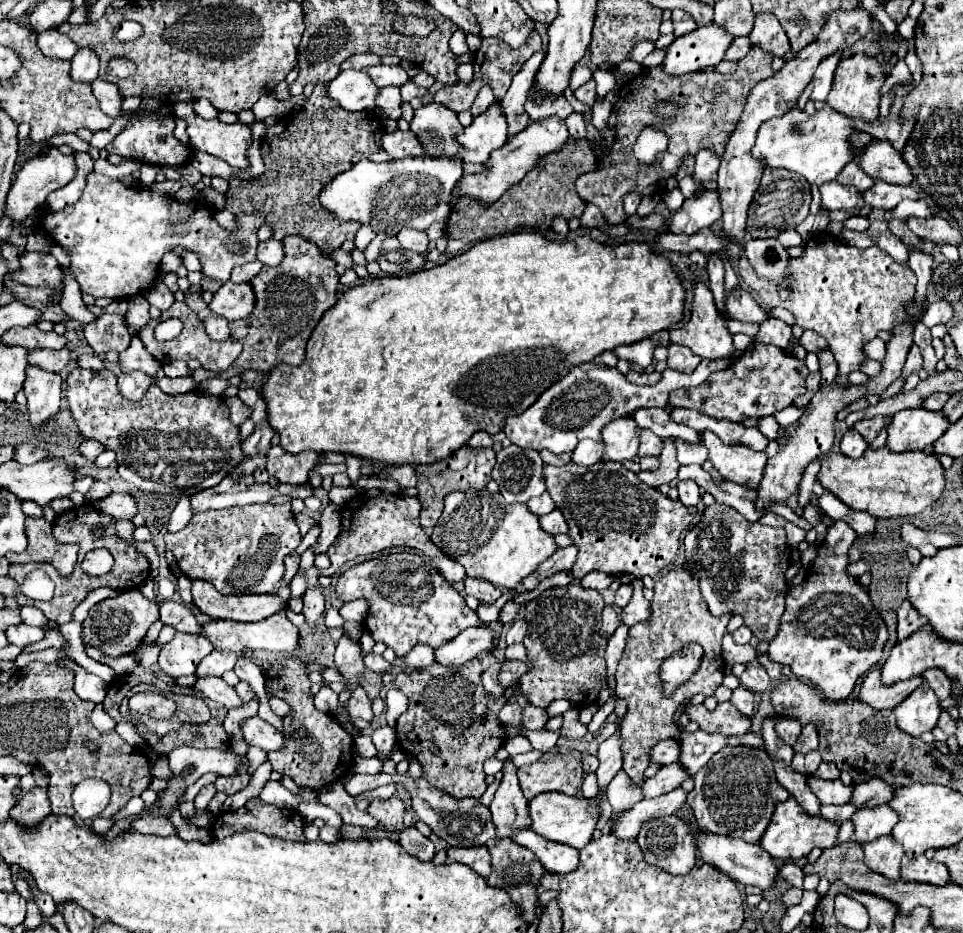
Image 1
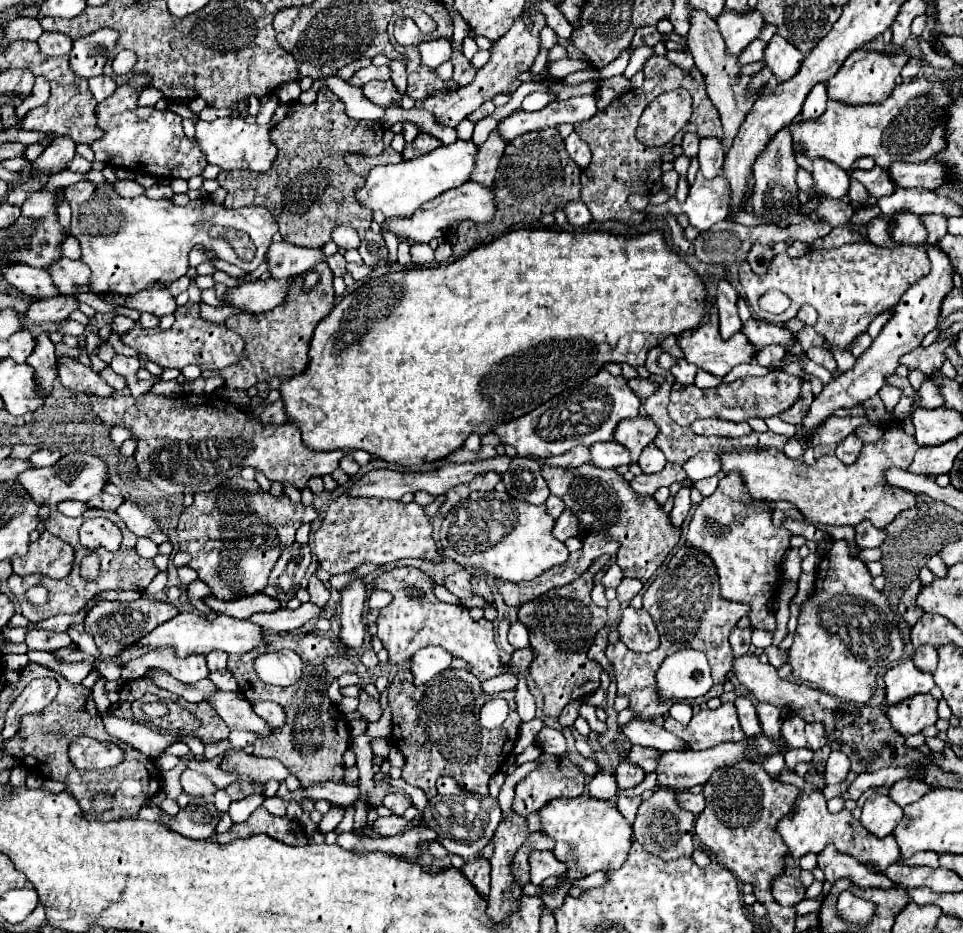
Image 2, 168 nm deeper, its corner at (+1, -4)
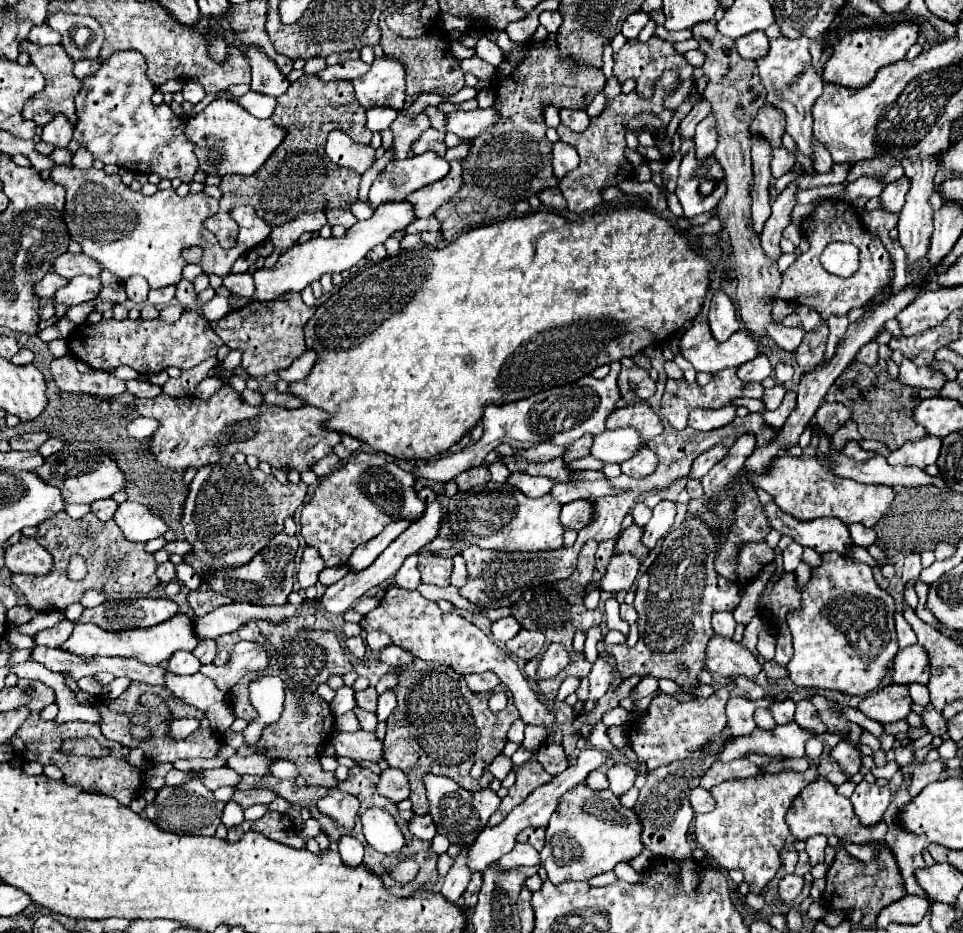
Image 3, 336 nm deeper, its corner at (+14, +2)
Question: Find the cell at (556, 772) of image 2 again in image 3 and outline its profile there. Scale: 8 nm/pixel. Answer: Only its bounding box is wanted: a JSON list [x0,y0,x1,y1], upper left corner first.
[488,760,554,826]

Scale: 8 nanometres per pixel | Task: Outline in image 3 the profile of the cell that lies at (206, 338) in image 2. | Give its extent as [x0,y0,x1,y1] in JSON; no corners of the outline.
[68,310,222,372]

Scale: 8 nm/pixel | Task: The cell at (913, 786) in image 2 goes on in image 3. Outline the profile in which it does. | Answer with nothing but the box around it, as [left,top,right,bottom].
[900,748,944,798]

